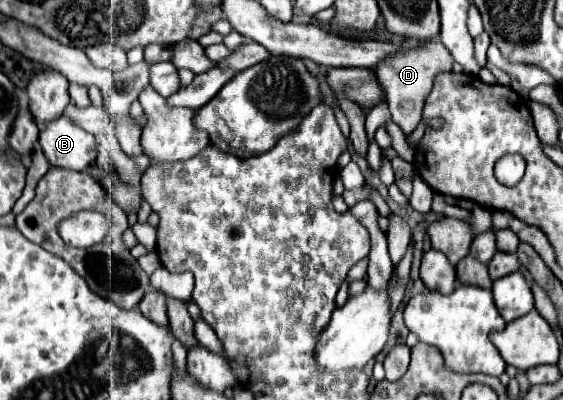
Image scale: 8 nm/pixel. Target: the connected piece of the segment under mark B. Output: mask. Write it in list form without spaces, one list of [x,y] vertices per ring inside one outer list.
[[[60,116],[60,118],[56,118],[44,126],[44,130],[40,132],[40,146],[42,146],[48,162],[52,162],[52,166],[68,168],[68,170],[90,170],[96,166],[100,142],[94,134],[82,130],[70,118]]]

